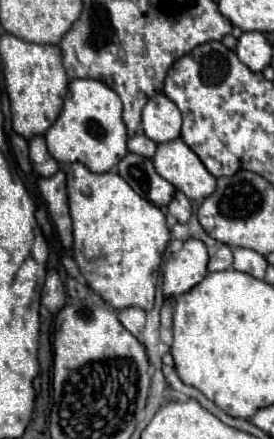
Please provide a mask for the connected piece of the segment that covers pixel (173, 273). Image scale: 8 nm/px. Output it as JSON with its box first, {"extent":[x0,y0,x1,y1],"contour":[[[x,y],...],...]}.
{"extent":[163,238,209,296],"contour":[[[195,238],[187,240],[183,248],[171,254],[169,260],[165,262],[165,272],[163,272],[165,296],[189,292],[197,282],[201,282],[209,274],[207,262],[209,262],[207,246]]]}

